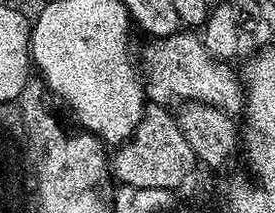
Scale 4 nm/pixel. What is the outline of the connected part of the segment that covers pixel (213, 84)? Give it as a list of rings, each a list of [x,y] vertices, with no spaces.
[[[181,30],[170,36],[157,37],[145,48],[142,58],[142,74],[144,77],[145,97],[157,106],[167,108],[173,107],[172,104],[187,101],[206,102],[211,106],[220,107],[221,110],[229,114],[236,114],[243,109],[245,103],[245,93],[241,79],[236,78],[235,74],[228,70],[229,65],[215,58],[208,50],[205,39],[199,33],[192,30]]]

